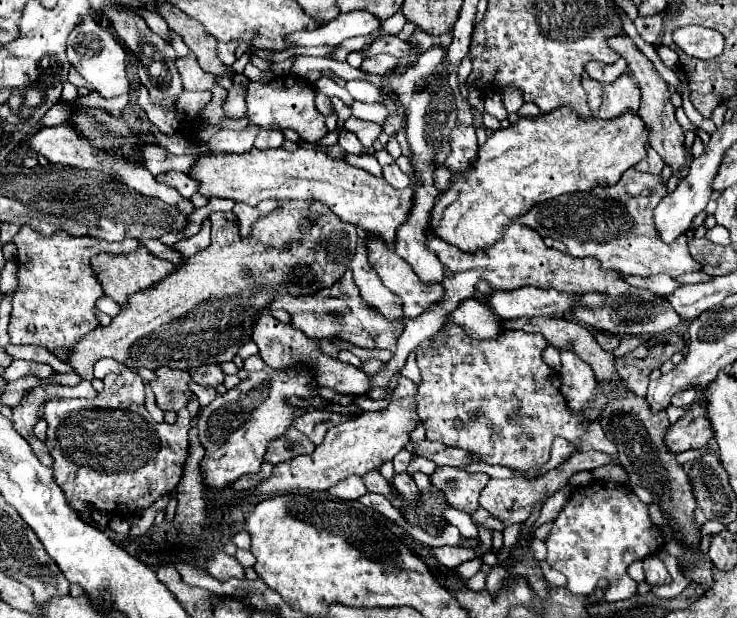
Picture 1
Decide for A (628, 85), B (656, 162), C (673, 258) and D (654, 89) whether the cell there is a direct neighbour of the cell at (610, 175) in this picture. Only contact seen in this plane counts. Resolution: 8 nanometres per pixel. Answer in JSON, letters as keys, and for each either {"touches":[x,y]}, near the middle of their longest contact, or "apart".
{"A":{"touches":[616,117]},"B":{"touches":[642,159]},"C":{"touches":[576,191]},"D":{"touches":[645,128]}}

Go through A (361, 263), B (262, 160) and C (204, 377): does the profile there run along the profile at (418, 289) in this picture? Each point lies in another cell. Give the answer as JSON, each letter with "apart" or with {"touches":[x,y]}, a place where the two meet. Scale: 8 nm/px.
{"A":{"touches":[380,277]},"B":{"touches":[378,236]},"C":"apart"}

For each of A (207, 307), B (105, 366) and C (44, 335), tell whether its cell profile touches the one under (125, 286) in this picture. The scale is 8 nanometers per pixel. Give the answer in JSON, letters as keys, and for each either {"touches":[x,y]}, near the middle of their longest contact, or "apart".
{"A":{"touches":[148,288]},"B":"apart","C":{"touches":[110,254]}}

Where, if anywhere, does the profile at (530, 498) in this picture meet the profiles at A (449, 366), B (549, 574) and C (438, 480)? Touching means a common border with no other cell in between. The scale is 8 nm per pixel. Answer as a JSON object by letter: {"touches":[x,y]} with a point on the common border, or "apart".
{"A":{"touches":[596,450]},"B":"apart","C":{"touches":[480,492]}}

